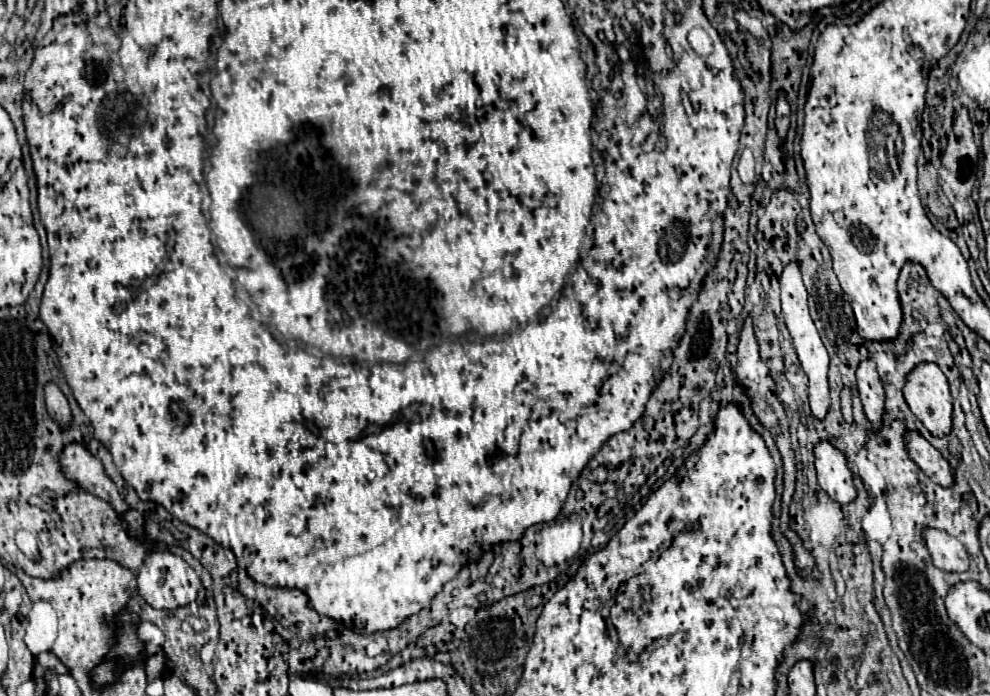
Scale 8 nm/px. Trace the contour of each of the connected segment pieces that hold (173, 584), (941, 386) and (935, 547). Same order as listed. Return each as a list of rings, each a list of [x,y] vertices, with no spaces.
[[[150,552],[138,572],[138,592],[152,608],[172,610],[196,600],[200,590],[200,576],[178,556],[170,552]]]
[[[922,362],[914,366],[904,382],[904,400],[914,412],[914,416],[934,434],[934,436],[946,436],[952,430],[952,396],[948,388],[948,380],[942,374],[942,370],[932,362]]]
[[[922,528],[922,538],[936,568],[946,572],[962,572],[968,568],[968,552],[952,534],[936,528]]]

